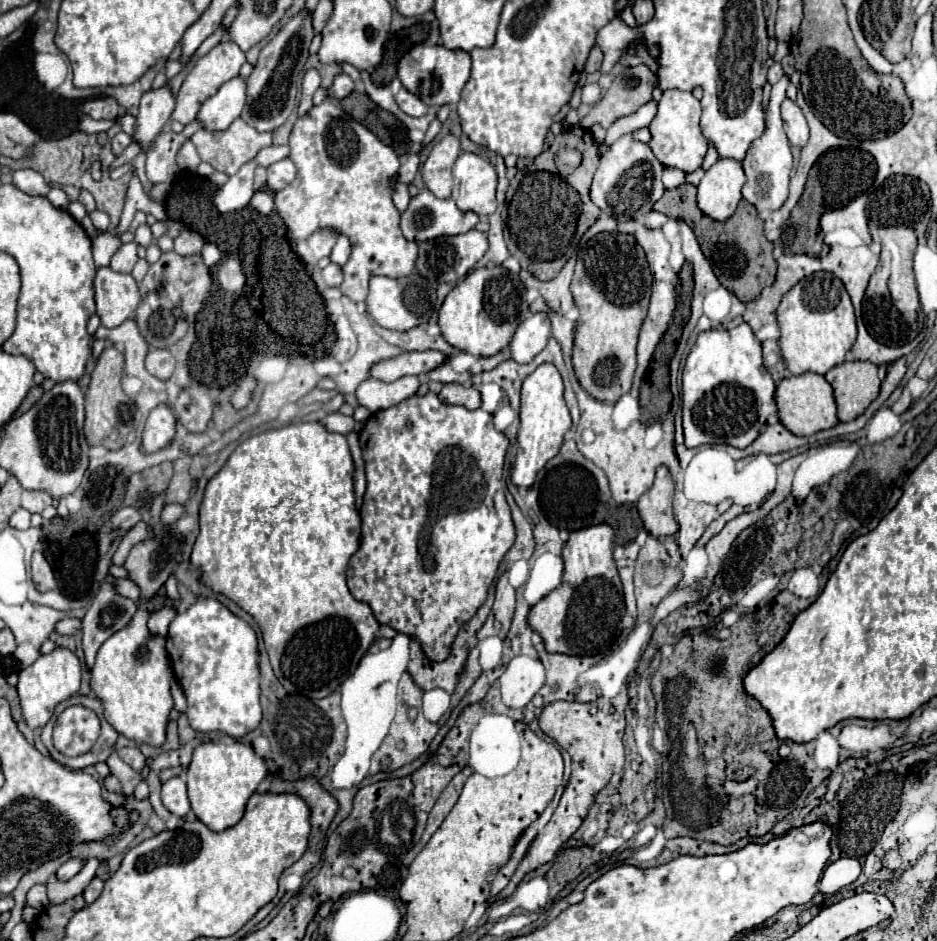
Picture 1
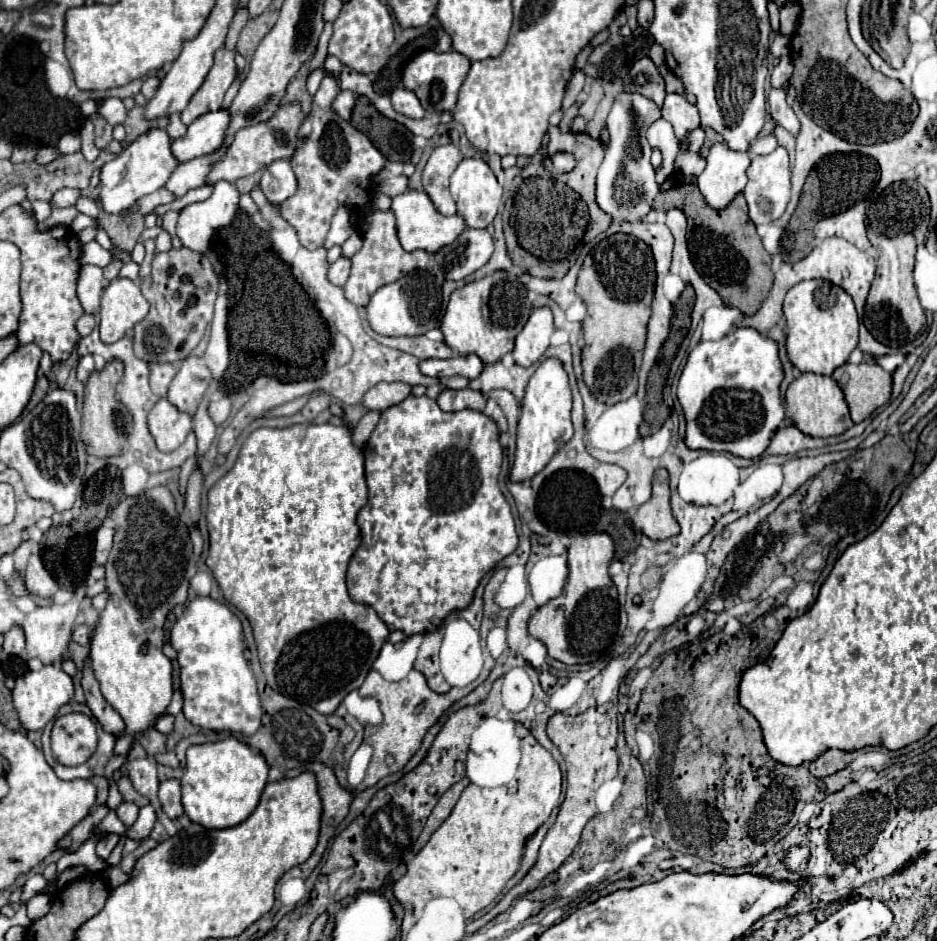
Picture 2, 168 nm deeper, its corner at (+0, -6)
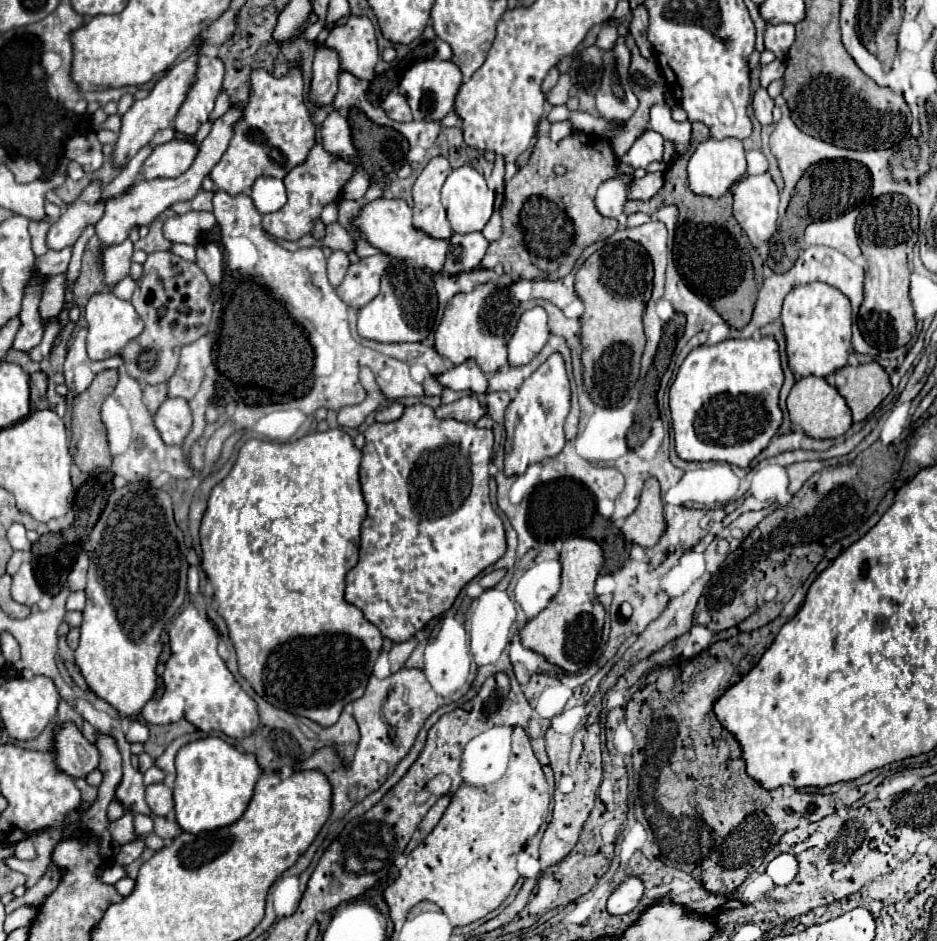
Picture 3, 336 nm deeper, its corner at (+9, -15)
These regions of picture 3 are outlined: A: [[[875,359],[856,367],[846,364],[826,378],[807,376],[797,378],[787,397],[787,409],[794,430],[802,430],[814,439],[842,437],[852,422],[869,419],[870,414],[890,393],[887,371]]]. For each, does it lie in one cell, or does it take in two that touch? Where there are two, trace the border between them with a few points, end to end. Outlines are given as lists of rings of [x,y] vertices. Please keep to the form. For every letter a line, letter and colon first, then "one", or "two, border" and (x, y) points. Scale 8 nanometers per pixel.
A: two, border (826, 378), (844, 399), (851, 411), (853, 421)

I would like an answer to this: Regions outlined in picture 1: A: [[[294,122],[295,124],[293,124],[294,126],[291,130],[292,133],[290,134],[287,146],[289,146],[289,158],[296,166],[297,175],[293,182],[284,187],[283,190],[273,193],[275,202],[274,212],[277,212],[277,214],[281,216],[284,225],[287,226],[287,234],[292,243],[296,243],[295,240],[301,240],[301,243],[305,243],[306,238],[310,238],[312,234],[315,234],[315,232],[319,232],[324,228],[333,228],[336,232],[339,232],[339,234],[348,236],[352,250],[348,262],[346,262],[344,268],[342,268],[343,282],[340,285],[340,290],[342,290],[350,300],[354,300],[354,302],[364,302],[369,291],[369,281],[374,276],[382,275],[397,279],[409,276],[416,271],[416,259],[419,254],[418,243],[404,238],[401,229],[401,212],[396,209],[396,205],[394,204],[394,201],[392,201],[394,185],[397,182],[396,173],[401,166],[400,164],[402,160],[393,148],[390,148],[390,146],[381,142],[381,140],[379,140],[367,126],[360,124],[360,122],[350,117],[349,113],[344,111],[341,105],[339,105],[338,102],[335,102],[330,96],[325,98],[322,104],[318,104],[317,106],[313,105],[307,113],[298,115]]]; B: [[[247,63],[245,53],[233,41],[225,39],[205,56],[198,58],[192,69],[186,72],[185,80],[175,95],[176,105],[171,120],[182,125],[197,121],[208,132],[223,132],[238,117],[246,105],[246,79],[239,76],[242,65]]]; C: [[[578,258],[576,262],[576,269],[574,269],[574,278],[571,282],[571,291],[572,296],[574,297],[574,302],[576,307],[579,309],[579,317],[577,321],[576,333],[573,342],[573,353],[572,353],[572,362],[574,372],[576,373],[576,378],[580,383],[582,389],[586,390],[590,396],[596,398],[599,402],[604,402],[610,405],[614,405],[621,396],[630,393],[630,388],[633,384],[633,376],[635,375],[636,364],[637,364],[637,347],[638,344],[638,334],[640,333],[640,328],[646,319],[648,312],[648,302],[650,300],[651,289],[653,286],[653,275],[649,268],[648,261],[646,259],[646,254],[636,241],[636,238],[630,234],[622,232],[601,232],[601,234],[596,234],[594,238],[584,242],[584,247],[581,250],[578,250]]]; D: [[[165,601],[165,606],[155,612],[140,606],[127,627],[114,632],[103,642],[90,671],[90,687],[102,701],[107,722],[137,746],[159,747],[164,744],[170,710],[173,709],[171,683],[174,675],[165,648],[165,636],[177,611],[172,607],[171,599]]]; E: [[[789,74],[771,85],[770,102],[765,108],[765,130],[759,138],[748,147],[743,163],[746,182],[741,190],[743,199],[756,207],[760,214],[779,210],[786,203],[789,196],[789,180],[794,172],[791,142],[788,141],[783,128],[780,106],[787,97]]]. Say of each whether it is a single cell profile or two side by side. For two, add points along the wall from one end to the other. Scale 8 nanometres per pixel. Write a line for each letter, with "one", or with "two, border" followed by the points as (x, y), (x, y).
A: one
B: two, border (238, 75), (226, 81), (200, 105), (195, 115), (195, 120)
C: one
D: two, border (151, 612), (146, 623), (147, 627), (153, 633), (164, 637)
E: one

